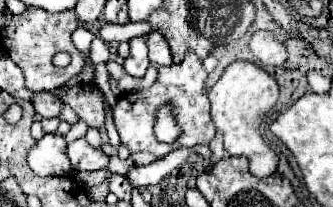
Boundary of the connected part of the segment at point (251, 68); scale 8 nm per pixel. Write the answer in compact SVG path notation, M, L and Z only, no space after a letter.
M237 60L229 64L219 82L209 90L211 118L215 122L215 128L225 136L225 152L229 156L247 156L251 174L259 178L275 174L279 162L277 154L261 138L263 116L275 106L277 98L279 98L277 80L261 66L247 60Z

